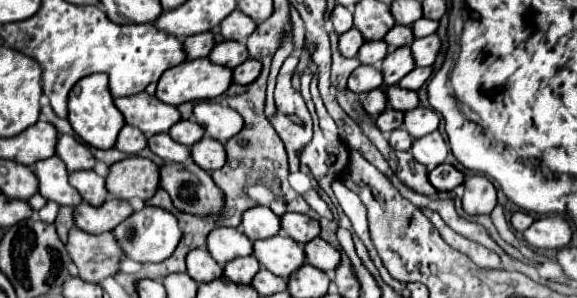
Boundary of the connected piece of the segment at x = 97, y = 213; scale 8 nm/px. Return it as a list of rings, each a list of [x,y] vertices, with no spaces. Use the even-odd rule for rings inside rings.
[[[108,197],[100,207],[80,203],[74,207],[74,225],[86,233],[100,235],[104,231],[112,231],[120,221],[130,217],[132,211],[134,209],[128,201],[120,201],[114,197]]]

